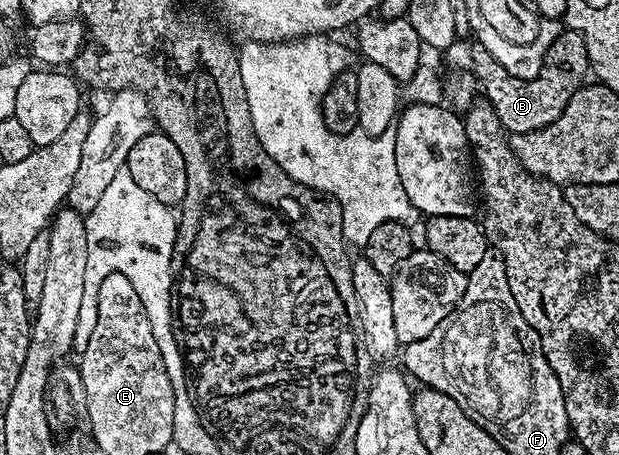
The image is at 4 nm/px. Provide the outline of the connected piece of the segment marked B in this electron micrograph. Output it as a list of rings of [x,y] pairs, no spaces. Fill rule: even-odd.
[[[571,28],[559,32],[558,38],[550,44],[544,55],[540,75],[530,81],[508,75],[508,71],[504,71],[504,67],[492,59],[483,45],[474,43],[471,46],[469,64],[472,72],[481,92],[486,92],[485,100],[496,111],[502,128],[510,135],[536,131],[540,127],[548,127],[548,123],[556,123],[556,119],[560,119],[560,111],[568,107],[568,99],[572,99],[572,95],[576,95],[576,91],[582,88],[591,72],[584,39]]]

